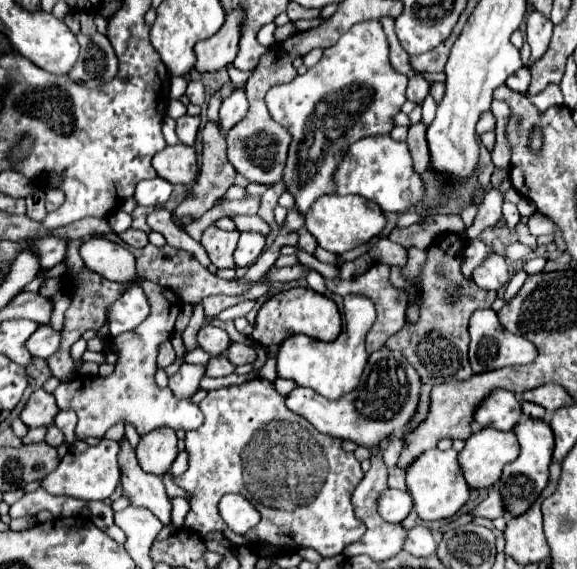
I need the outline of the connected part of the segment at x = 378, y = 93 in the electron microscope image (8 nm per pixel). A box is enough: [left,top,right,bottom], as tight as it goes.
[265,22,409,214]

